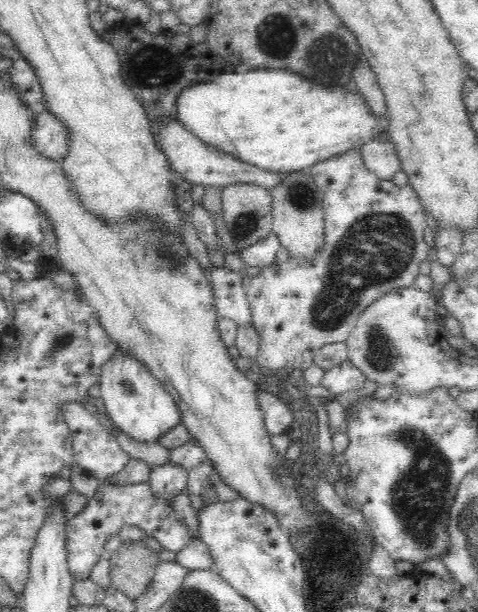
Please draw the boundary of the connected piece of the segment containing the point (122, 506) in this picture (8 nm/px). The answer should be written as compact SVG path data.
M110 480L99 482L98 489L94 492L94 496L87 498L88 502L76 513L72 518L67 519L66 532L64 532L64 540L67 549L67 568L72 575L73 581L88 579L88 576L95 573L94 566L99 562L104 554L104 543L110 536L118 535L124 526L136 526L144 532L147 537L153 537L160 543L162 550L178 553L182 548L186 548L190 542L197 538L197 535L187 527L185 520L181 520L176 516L175 510L166 500L156 497L148 482L139 484L118 484L110 483Z

